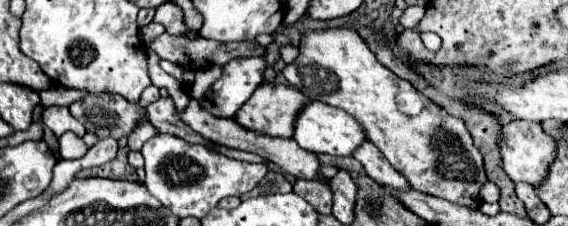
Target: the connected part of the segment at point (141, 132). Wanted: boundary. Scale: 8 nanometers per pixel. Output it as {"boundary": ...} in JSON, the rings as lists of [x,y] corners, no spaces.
{"boundary":[[[141,121],[139,123],[139,127],[129,135],[129,149],[131,151],[139,151],[141,147],[143,147],[143,143],[151,137],[151,135],[155,135],[155,127],[149,123],[149,121]]]}

